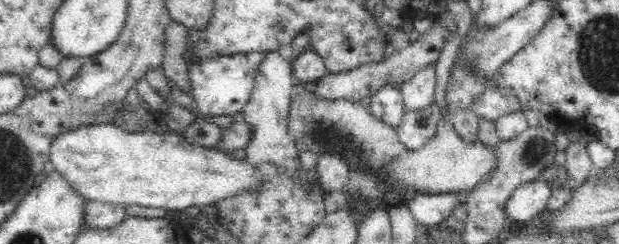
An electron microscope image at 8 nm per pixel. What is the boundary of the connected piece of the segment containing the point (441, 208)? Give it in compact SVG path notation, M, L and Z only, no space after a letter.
M453 192L415 193L404 201L416 223L421 226L435 226L443 222L460 203Z

